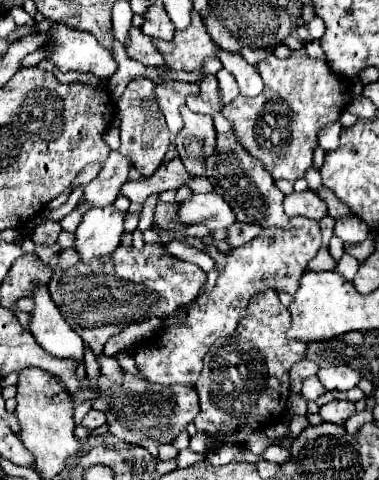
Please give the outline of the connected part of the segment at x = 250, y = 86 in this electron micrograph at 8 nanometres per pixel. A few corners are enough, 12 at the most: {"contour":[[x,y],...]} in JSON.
{"contour":[[218,50],[224,68],[234,74],[242,96],[254,98],[264,82],[240,54]]}

